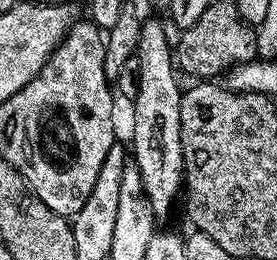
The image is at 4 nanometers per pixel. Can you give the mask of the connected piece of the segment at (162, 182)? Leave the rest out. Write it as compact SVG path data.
M149 18L142 19L141 33L139 34L138 46L137 46L135 55L136 55L137 61L139 62L139 94L137 96L132 97L132 100L131 100L131 104L133 104L133 148L131 146L131 160L132 160L132 163L137 166L138 172L142 176L142 190L145 192L146 201L150 204L150 208L153 211L154 216L156 216L156 219L158 221L163 222L163 220L167 219L168 216L172 214L173 203L175 203L176 200L178 203L179 197L182 195L183 185L185 182L185 159L183 158L183 142L181 141L181 127L179 126L179 106L181 105L181 94L182 94L183 88L182 88L182 85L180 86L177 85L177 76L179 77L179 72L178 72L178 69L175 67L175 52L174 52L174 49L171 47L171 40L169 44L169 36L167 33L165 33L165 28L163 25L160 24L159 21L149 20Z

